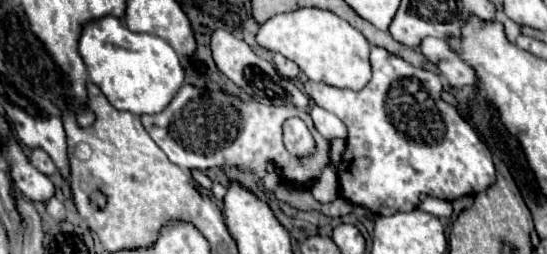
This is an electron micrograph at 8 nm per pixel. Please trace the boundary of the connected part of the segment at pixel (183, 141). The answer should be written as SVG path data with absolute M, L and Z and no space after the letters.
M183 85L161 113L141 115L141 123L151 139L169 157L169 161L183 169L237 165L249 167L257 177L265 177L265 161L273 161L281 169L285 181L293 185L307 185L321 175L321 169L325 165L329 165L329 145L315 131L315 153L307 157L293 157L283 143L283 123L295 115L315 131L309 113L303 113L295 107L267 107L257 101L241 101L221 91L201 93L201 89Z

